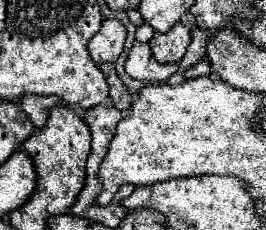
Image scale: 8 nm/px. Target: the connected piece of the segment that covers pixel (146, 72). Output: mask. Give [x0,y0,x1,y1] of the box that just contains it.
[125,41,177,83]

